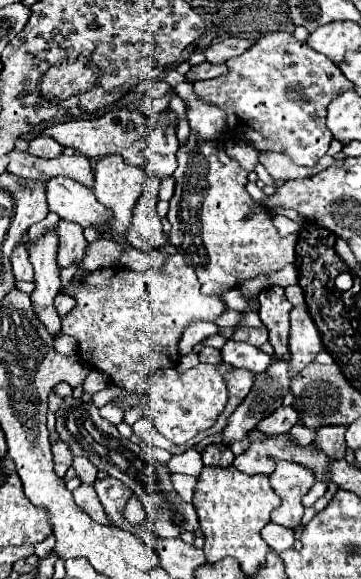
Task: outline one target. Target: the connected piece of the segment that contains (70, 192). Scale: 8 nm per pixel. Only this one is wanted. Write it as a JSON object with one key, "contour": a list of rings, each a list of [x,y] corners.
{"contour":[[[61,176],[47,182],[47,204],[49,210],[59,214],[61,220],[75,222],[81,228],[93,226],[101,232],[111,220],[111,212],[95,200],[95,194],[89,188]]]}

